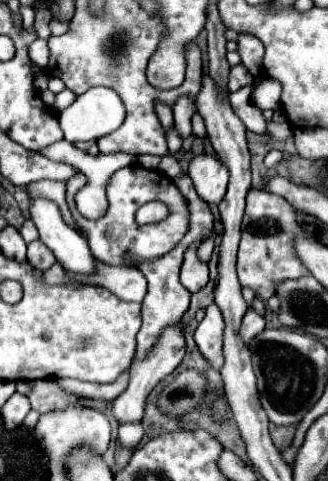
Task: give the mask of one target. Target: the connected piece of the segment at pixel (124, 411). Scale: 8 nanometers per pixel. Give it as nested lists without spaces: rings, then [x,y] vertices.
[[[177,321],[177,323],[171,323],[169,327],[165,327],[165,331],[161,331],[157,343],[147,351],[147,355],[145,355],[143,359],[135,359],[135,361],[131,363],[131,369],[129,369],[129,385],[127,385],[127,389],[113,401],[113,415],[115,415],[115,419],[117,419],[119,423],[125,423],[125,421],[141,421],[147,395],[151,393],[151,389],[153,389],[161,379],[165,379],[169,373],[175,371],[175,367],[181,363],[183,355],[185,355],[183,323]]]

